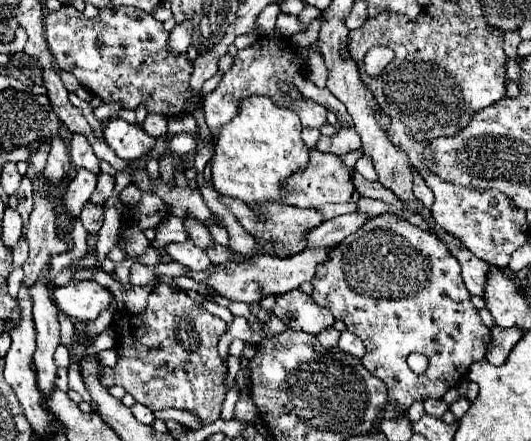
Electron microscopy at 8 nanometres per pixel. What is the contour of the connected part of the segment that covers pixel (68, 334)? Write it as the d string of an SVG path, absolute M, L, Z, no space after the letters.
M58 307L57 309L60 323L61 344L70 349L71 344L74 342L75 327L71 318L64 314Z

